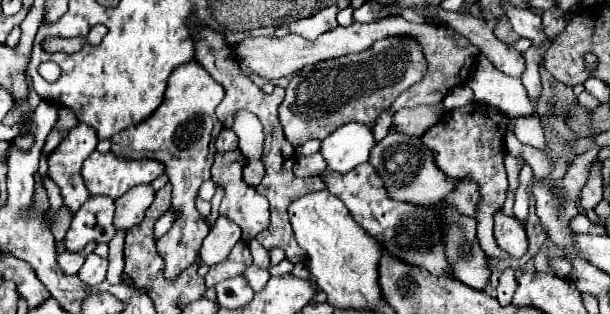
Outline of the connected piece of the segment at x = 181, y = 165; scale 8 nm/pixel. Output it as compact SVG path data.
M188 61L172 71L162 105L146 121L112 137L112 153L128 159L156 159L166 165L166 175L174 187L170 211L174 213L176 221L172 229L156 241L156 249L166 263L164 275L168 281L176 279L200 257L202 241L210 231L206 217L196 209L196 197L200 185L210 179L210 167L216 153L214 139L222 131L214 109L222 99L224 87L216 83L206 69L198 67L198 61Z

